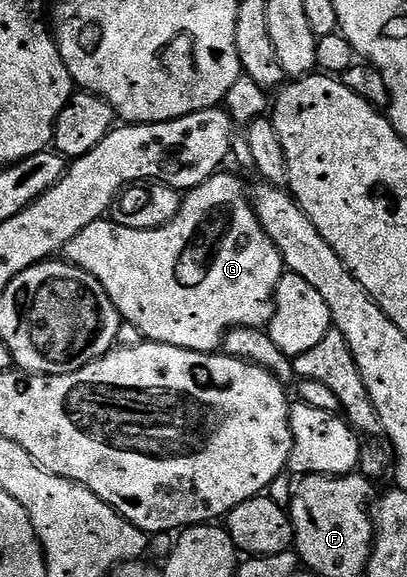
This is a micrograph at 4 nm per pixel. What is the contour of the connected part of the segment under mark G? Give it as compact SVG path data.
M220 171L205 183L198 185L196 189L186 190L185 196L179 202L177 215L168 225L162 225L156 229L134 229L133 227L121 227L110 219L100 219L89 223L89 227L85 227L85 231L81 231L81 235L77 235L61 250L62 256L70 264L89 271L89 275L93 275L93 279L97 279L97 283L101 283L101 287L105 287L109 299L113 299L113 303L117 307L120 318L133 323L133 327L137 327L137 331L141 331L147 341L156 341L162 345L172 345L198 353L213 353L222 346L223 337L231 329L261 329L271 324L271 316L275 310L275 288L283 277L285 266L273 239L269 239L269 235L265 235L265 231L261 227L259 217L255 213L255 206L251 203L249 189L243 186L241 178L234 177L233 174L227 172Z

